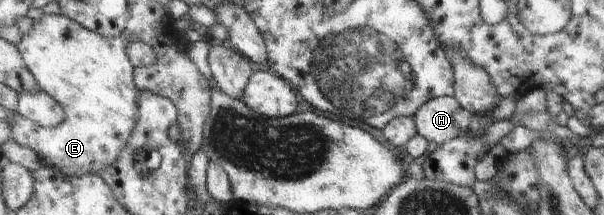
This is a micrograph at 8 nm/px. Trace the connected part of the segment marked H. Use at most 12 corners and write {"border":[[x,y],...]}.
{"border":[[455,97],[426,102],[418,134],[441,146],[466,134],[476,114]]}

